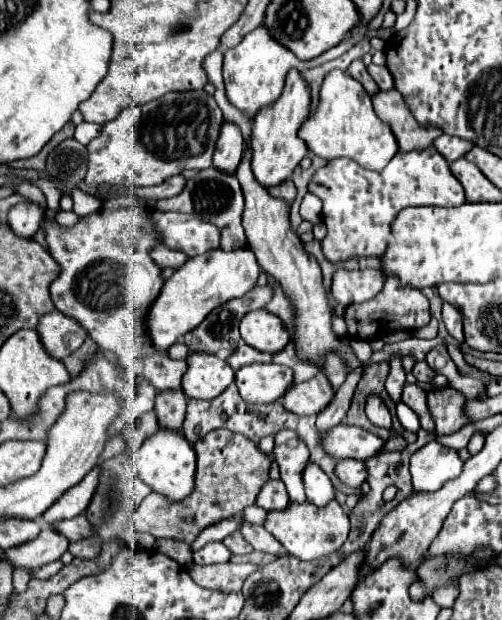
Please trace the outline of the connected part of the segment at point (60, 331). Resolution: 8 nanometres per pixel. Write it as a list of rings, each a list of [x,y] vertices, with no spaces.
[[[61,311],[45,313],[37,325],[37,333],[49,355],[55,359],[65,359],[77,351],[87,339],[87,331],[77,325],[71,317],[65,317]]]

